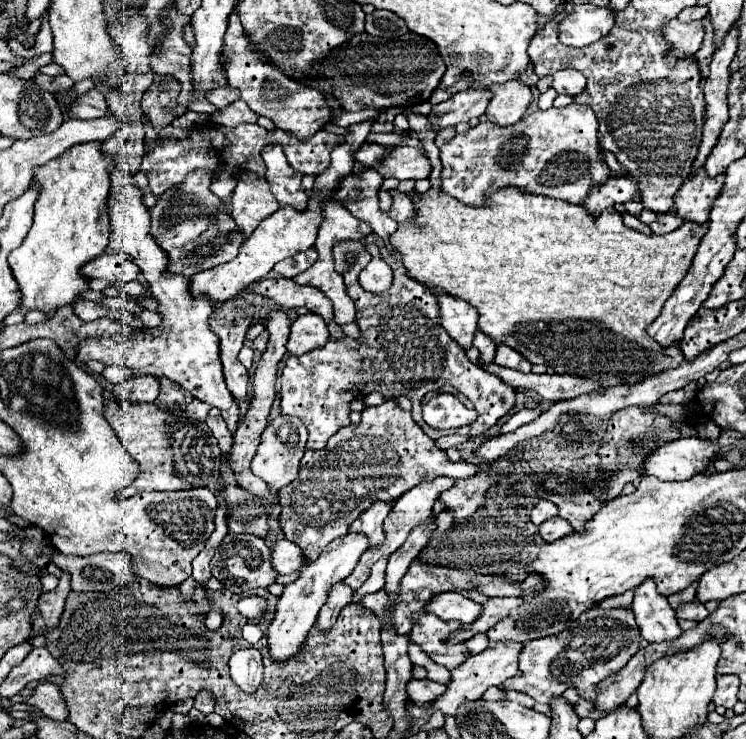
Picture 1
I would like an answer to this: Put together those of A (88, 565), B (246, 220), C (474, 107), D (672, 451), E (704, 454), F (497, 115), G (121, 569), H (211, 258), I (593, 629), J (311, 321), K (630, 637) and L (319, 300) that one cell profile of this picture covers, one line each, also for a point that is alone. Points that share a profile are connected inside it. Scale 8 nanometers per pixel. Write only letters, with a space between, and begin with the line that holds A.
A G
B
C
D E
F
H
I K
J
L

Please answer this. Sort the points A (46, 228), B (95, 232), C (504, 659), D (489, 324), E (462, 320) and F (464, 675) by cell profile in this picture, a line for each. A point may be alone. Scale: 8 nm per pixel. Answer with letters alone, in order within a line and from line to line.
A B
C F
D
E

